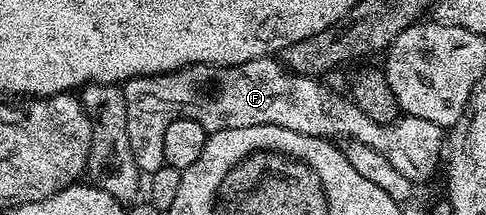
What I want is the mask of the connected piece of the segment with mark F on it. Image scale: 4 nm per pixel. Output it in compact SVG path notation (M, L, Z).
M273 57L252 59L234 67L191 63L188 67L162 75L126 79L123 90L123 129L131 141L135 165L145 177L165 166L163 133L167 133L167 125L176 119L199 121L199 125L210 133L220 133L223 129L279 125L298 135L318 135L320 139L332 140L337 137L333 135L346 135L346 140L367 145L387 157L387 161L415 185L431 178L440 163L442 166L443 148L447 143L443 128L431 121L423 121L423 117L405 115L396 121L376 123L367 117L363 109L359 109L352 98L344 99L320 78L296 75Z

